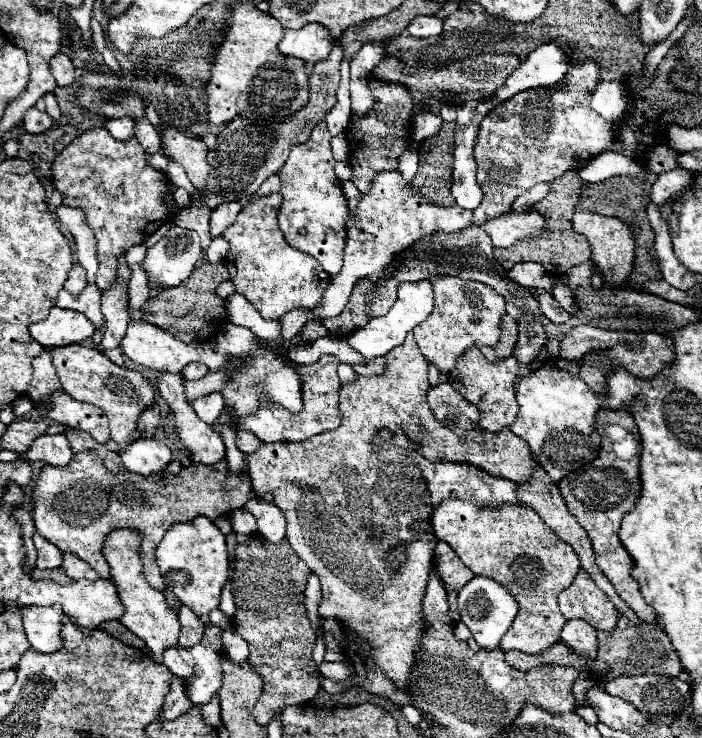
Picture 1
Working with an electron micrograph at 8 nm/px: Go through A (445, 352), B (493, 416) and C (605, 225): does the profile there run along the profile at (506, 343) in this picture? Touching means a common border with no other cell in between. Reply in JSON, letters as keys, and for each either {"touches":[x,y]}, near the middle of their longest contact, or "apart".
{"A":{"touches":[499,334]},"B":{"touches":[495,360]},"C":"apart"}

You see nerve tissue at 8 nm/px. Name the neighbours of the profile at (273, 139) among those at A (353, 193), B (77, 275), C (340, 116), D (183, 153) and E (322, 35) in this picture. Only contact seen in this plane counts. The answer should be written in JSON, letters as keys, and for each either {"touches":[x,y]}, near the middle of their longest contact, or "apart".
{"A":"apart","B":"apart","C":{"touches":[335,90]},"D":{"touches":[208,171]},"E":{"touches":[327,56]}}

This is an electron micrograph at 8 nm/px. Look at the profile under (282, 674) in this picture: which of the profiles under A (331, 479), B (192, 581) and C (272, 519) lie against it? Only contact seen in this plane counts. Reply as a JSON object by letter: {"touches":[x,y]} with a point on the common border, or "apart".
{"A":{"touches":[297,554]},"B":{"touches":[230,571]},"C":{"touches":[268,539]}}

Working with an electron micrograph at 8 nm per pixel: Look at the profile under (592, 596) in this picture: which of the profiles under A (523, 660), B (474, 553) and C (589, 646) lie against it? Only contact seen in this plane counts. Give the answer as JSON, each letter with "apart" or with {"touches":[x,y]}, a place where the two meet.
{"A":{"touches":[612,629]},"B":{"touches":[561,592]},"C":{"touches":[584,621]}}

